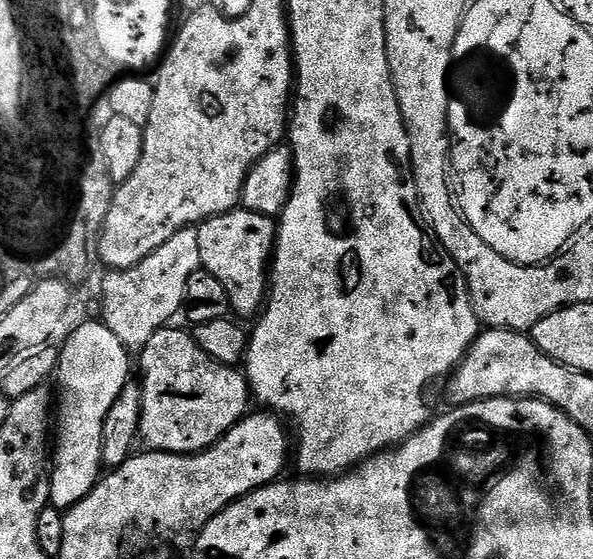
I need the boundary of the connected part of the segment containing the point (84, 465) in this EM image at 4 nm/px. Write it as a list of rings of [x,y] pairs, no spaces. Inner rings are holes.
[[[88,320],[68,333],[65,340],[59,350],[55,373],[59,394],[56,388],[55,435],[50,469],[50,503],[64,512],[84,499],[98,482],[103,468],[101,430],[105,416],[131,380],[130,351],[102,322]]]

